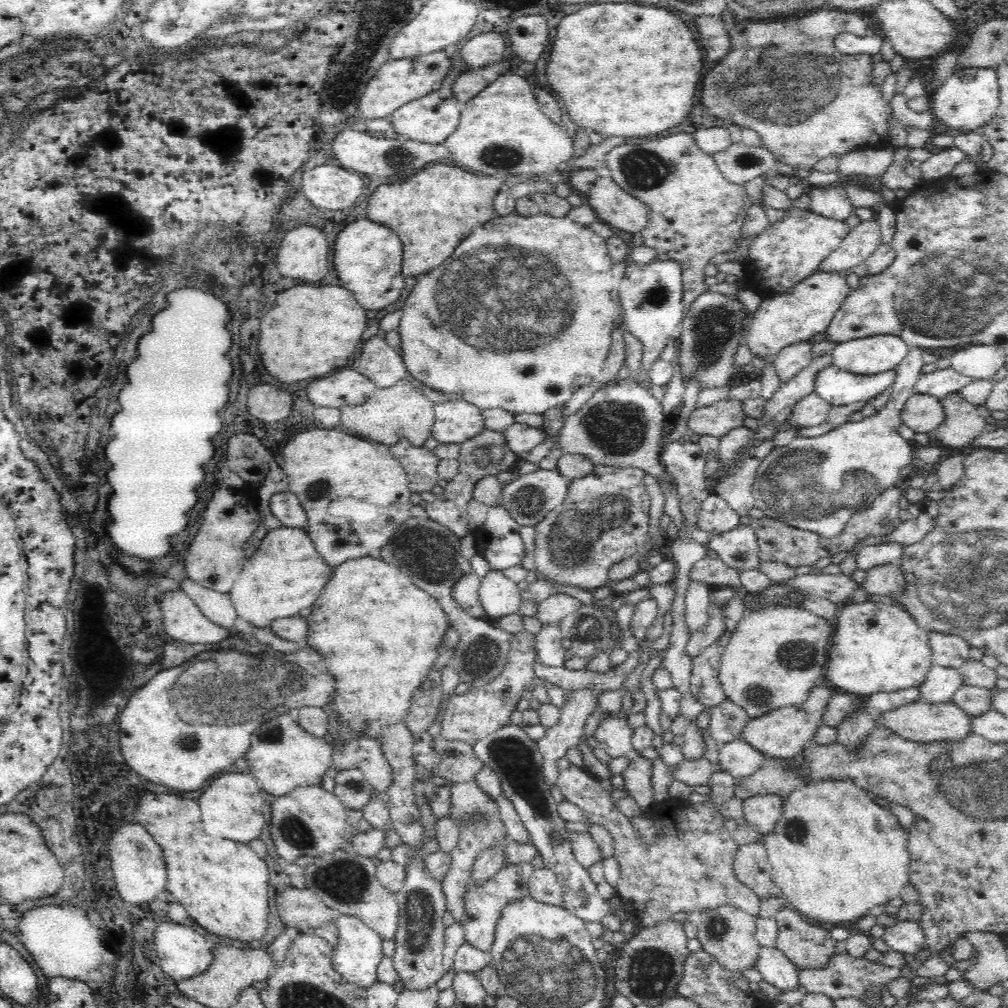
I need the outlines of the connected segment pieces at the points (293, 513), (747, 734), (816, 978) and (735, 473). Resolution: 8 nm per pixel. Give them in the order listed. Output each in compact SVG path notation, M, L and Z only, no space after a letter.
M288 491L272 495L269 502L270 510L284 527L305 528L307 513L298 497Z
M816 684L801 705L771 710L764 716L750 719L742 732L741 739L762 752L766 757L777 759L796 759L803 750L814 743L818 726L823 724L823 714L832 692L824 684Z
M847 953L836 954L834 958L830 958L826 968L820 968L820 970L808 968L808 970L800 970L800 974L798 974L800 985L804 986L808 993L824 994L832 1000L852 996L861 1001L874 998L876 993L879 992L884 993L889 1001L887 985L900 976L901 970L898 968L890 968L890 966L870 962L870 960L866 960L863 957L854 958Z
M744 425L730 429L724 436L719 438L719 476L721 482L718 484L715 494L719 495L740 516L748 516L752 508L756 507L753 496L753 485L757 476L757 470L764 458L774 450L771 440L755 442L751 436L753 430Z

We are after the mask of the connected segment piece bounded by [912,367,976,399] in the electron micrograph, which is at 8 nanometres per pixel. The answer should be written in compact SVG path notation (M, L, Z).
M952 367L937 368L931 373L922 373L917 378L916 384L912 386L912 393L930 394L943 399L951 392L960 392L963 386L975 380L976 378L970 378L956 372Z

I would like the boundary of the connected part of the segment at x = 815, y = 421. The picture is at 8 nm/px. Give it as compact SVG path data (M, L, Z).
M814 392L796 403L791 419L796 427L818 426L826 422L832 407L832 404Z

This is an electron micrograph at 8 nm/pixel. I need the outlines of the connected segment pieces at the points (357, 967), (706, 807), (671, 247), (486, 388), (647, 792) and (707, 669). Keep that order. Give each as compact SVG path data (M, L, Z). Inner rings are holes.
M340 915L335 923L338 926L338 944L334 947L332 967L347 982L367 990L378 982L378 966L385 956L383 938L357 916Z
M570 765L567 769L559 772L557 787L561 790L565 802L578 805L588 823L599 824L614 837L613 856L620 863L620 880L618 880L616 892L621 899L622 906L627 913L635 916L637 924L641 927L654 927L658 923L667 921L672 914L687 912L693 916L700 914L709 908L716 908L722 905L732 905L744 912L758 916L761 908L761 900L752 889L738 881L734 874L734 860L739 844L732 837L731 832L726 830L725 820L718 814L719 808L734 797L736 779L727 772L715 772L710 777L709 800L703 803L686 804L682 799L676 800L676 818L672 819L666 814L666 806L658 806L658 814L652 814L654 819L661 822L662 836L654 844L645 844L641 841L638 833L630 823L630 817L618 810L618 807L611 799L611 793L600 785L583 767Z
M684 132L660 140L646 140L642 144L615 146L605 156L603 170L613 177L620 188L648 207L648 224L640 231L643 245L654 249L657 259L674 259L683 267L683 304L686 309L690 308L698 296L710 290L705 283L705 266L716 254L730 251L740 238L746 211L752 206L744 185L728 182L716 166L713 155L700 150L694 136Z
M514 212L487 220L462 240L456 252L442 266L417 277L415 287L405 300L398 328L406 372L422 384L436 391L458 395L481 410L502 408L515 415L542 415L545 410L564 404L577 388L590 384L606 362L615 328L610 292L618 286L618 280L612 277L612 266L607 240L587 225L578 224L567 216L561 219L542 214L522 216ZM570 296L574 296L574 316L568 324L566 320L570 320L572 310Z
M643 756L630 761L621 773L624 779L624 790L636 801L642 810L647 811L655 802L652 786L652 760Z
M728 635L720 637L692 661L691 691L707 710L727 698L718 673L720 659L728 641Z

